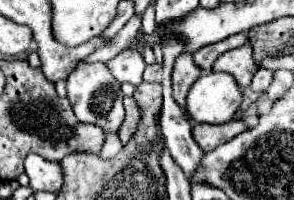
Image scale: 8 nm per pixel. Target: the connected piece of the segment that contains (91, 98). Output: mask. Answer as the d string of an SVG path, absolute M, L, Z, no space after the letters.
M94 62L94 64L82 64L78 66L70 76L68 76L68 100L72 104L72 110L76 114L76 118L80 122L88 122L88 124L96 124L100 128L104 128L104 132L108 134L108 140L104 142L104 150L102 150L102 160L112 160L120 150L122 144L118 144L120 140L116 138L116 130L120 128L120 124L124 122L124 106L122 106L122 92L120 92L120 84L112 78L112 74L108 72L106 64L102 62Z

